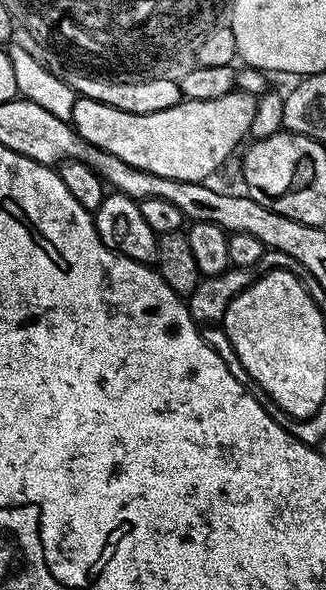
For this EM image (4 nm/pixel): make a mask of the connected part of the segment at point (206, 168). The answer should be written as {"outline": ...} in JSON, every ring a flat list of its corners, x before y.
{"outline":[[235,89,227,98,218,100,187,100,174,108,162,108,160,114,121,114,118,108,103,106,98,100,77,97,72,109,72,126,91,146,102,148,118,156,126,164,140,168,142,172,154,172,154,176,182,178,185,180,208,180,211,174,231,156,240,138,249,137,249,122,254,120,255,97,244,90]]}

